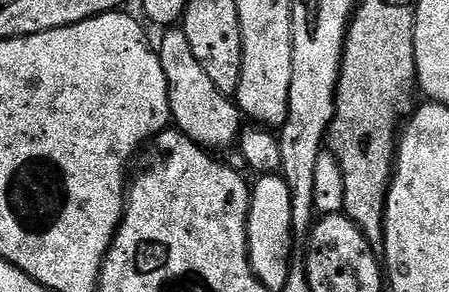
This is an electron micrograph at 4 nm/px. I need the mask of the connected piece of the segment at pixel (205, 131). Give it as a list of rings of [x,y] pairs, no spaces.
[[[168,28],[161,34],[164,35],[160,38],[160,46],[158,42],[158,53],[162,72],[166,72],[170,112],[175,129],[190,136],[190,140],[194,140],[201,150],[220,152],[216,150],[227,151],[235,147],[242,133],[239,106],[210,81],[210,76],[206,76],[202,64],[198,64],[198,59],[190,49],[190,40],[186,40],[183,28]]]

